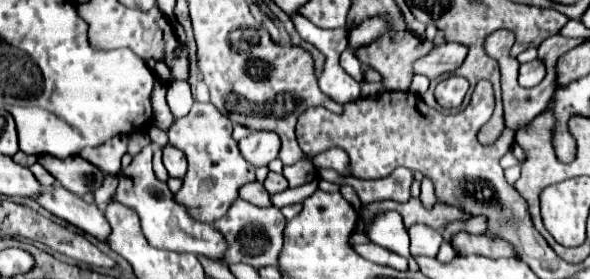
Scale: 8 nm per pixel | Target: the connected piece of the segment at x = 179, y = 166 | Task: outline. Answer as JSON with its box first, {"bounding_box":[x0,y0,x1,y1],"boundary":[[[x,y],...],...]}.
{"bounding_box":[163,143,187,177],"boundary":[[[169,143],[163,147],[163,165],[165,165],[165,169],[169,171],[171,177],[185,177],[185,173],[187,173],[185,155]]]}

